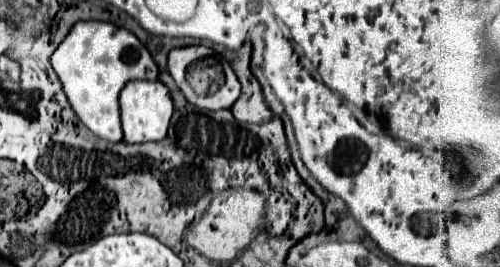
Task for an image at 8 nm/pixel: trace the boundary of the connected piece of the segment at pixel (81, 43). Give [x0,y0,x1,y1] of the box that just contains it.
[51,21,159,141]

